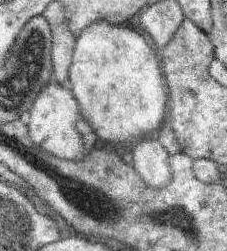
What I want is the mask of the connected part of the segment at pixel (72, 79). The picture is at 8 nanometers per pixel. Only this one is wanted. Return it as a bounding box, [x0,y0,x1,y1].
[69,20,168,150]

